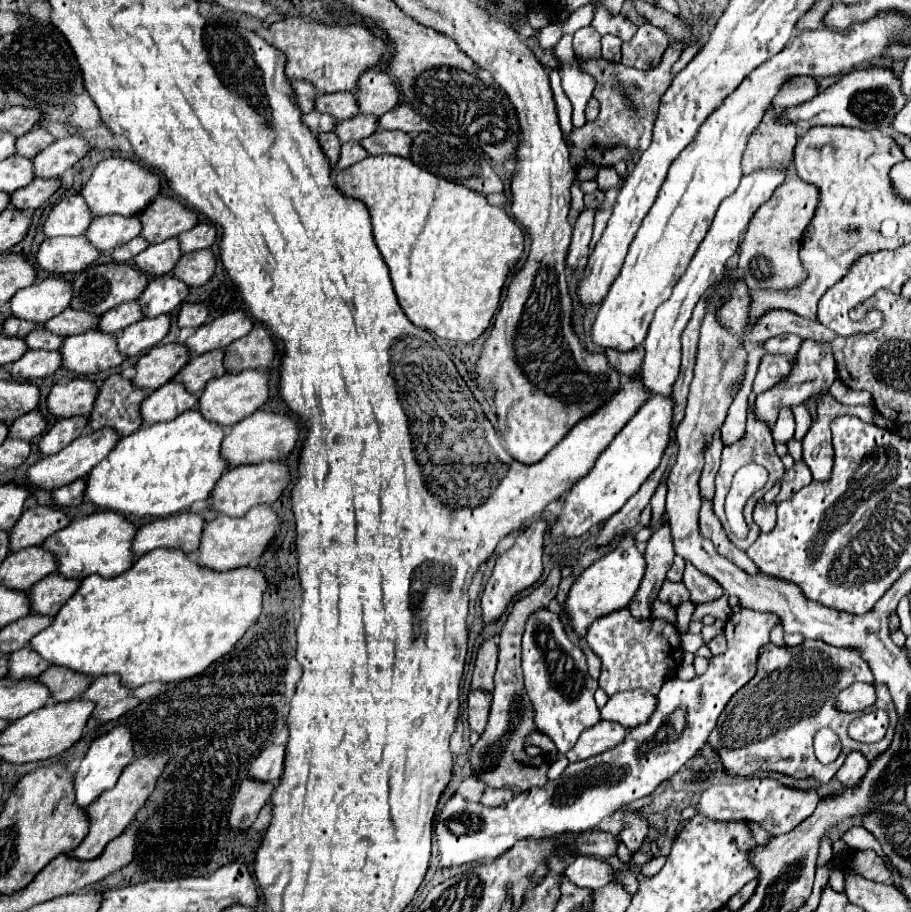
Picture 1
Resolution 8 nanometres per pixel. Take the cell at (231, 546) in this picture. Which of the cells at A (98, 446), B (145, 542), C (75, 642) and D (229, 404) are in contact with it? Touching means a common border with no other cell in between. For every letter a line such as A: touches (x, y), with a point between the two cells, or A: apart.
A: apart
B: touches (198, 538)
C: touches (221, 571)
D: apart

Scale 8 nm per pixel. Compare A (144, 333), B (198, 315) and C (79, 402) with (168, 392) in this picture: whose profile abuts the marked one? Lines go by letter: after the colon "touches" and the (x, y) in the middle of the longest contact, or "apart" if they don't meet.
A: apart
B: apart
C: apart

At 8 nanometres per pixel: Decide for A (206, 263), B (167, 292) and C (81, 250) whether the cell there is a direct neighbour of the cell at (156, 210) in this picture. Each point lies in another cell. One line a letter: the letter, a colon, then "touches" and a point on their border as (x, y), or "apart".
A: apart
B: apart
C: apart

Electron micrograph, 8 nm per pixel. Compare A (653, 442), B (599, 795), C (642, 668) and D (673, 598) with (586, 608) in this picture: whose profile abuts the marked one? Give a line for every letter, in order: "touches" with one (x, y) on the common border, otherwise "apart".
A: apart
B: apart
C: touches (601, 616)
D: apart

